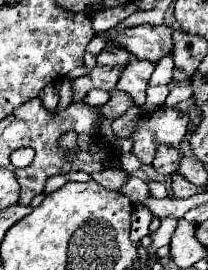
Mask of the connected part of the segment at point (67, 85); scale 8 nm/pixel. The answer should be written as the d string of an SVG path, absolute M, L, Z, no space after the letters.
M65 78L63 80L63 84L61 84L61 90L59 90L59 96L61 96L61 100L57 104L57 107L54 110L64 110L67 108L67 104L73 100L73 80L69 80L69 78Z

